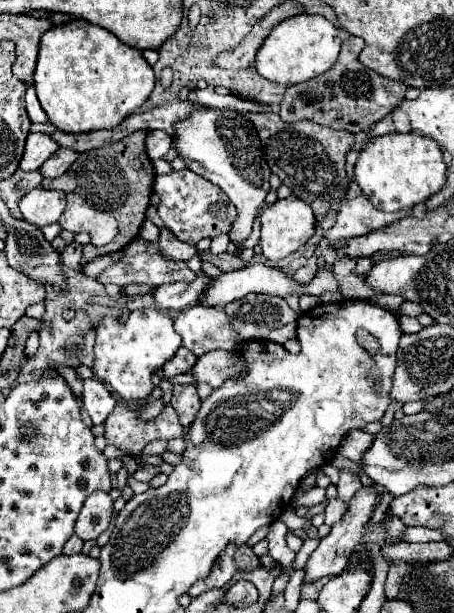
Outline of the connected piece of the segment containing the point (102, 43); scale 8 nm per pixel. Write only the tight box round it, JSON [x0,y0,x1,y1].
[33,19,155,133]

